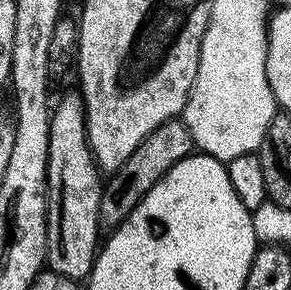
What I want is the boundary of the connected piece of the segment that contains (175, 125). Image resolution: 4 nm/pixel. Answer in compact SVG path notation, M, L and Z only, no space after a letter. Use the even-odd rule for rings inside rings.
M179 119L161 124L147 139L143 139L143 143L131 153L127 162L123 163L123 167L117 169L116 172L106 180L101 190L98 219L100 228L105 231L117 229L123 223L123 219L127 219L127 215L131 215L131 211L135 211L135 207L145 198L147 191L149 191L175 163L190 156L194 147L189 129L186 128L184 122Z

